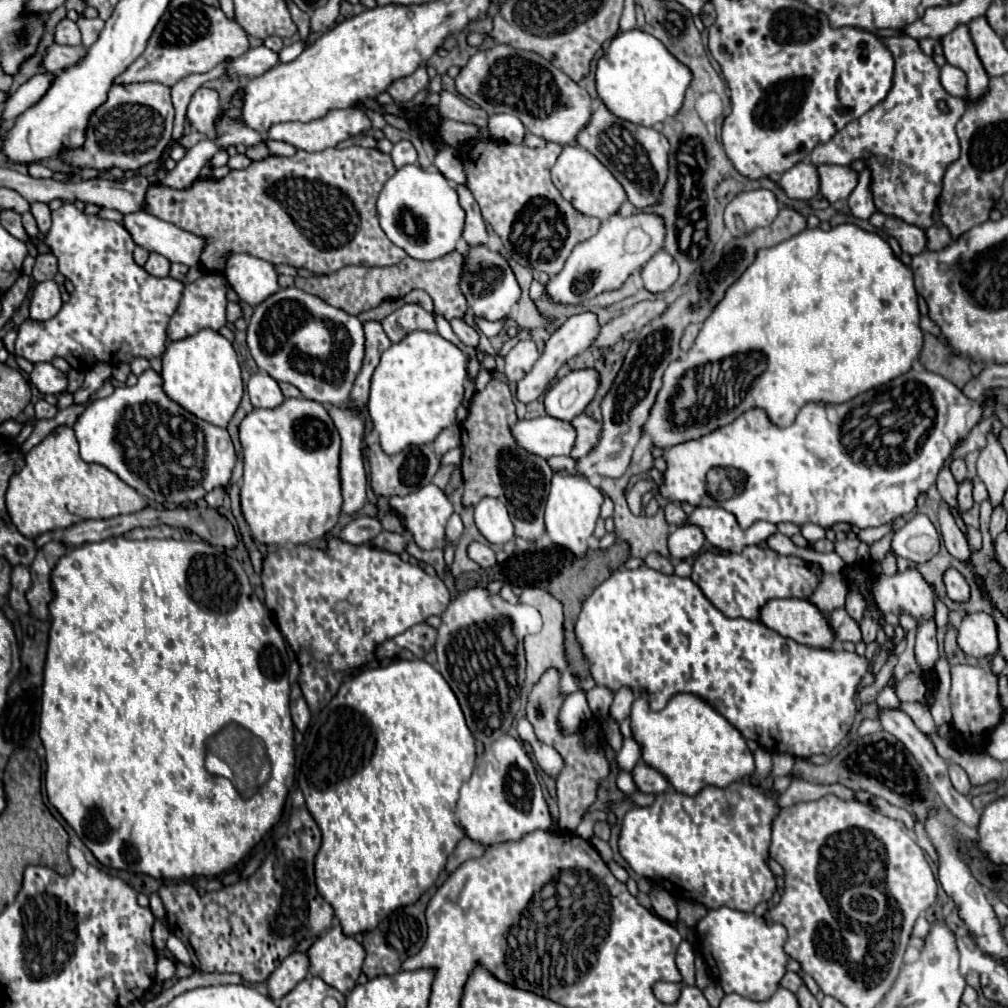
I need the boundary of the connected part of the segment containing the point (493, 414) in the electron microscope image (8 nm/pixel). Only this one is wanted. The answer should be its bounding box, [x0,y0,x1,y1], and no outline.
[460,378,552,540]

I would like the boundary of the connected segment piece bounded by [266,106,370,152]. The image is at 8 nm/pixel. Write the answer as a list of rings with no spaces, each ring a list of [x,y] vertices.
[[[359,106],[344,108],[344,110],[330,110],[330,114],[312,120],[312,122],[282,122],[278,126],[270,126],[270,130],[266,132],[268,140],[280,140],[280,142],[288,142],[294,148],[302,148],[308,152],[318,152],[330,146],[336,146],[338,142],[350,138],[350,136],[358,136],[360,132],[368,132],[370,130],[370,120],[368,116],[362,112]]]

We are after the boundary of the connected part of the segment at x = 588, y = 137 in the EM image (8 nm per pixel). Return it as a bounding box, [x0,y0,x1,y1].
[578,104,668,208]

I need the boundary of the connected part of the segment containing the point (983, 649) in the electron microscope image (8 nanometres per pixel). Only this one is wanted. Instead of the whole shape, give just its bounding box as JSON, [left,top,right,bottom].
[958,614,998,658]

